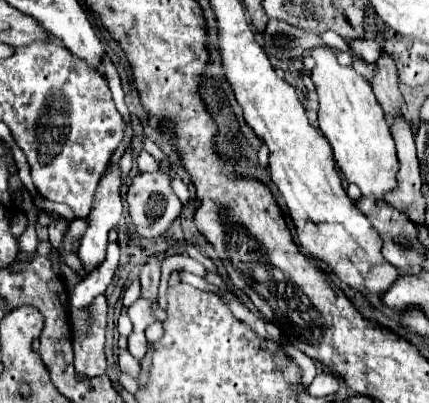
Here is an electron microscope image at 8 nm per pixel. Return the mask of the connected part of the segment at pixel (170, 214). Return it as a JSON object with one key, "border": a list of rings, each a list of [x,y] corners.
{"border":[[[164,157],[160,163],[158,163],[158,173],[156,175],[146,175],[146,173],[138,173],[130,187],[128,187],[128,205],[130,205],[130,217],[132,217],[132,223],[136,227],[136,233],[146,237],[146,239],[154,239],[154,237],[160,237],[168,231],[168,227],[174,223],[176,217],[180,217],[182,213],[182,203],[180,199],[174,195],[172,191],[172,175],[176,173],[176,167],[168,161],[168,157]]]}

